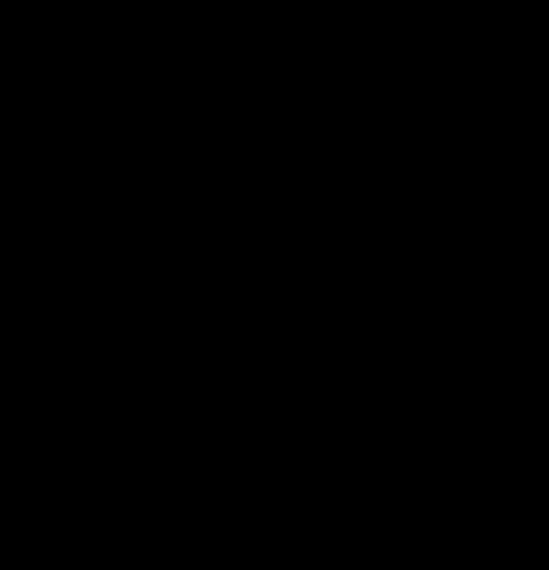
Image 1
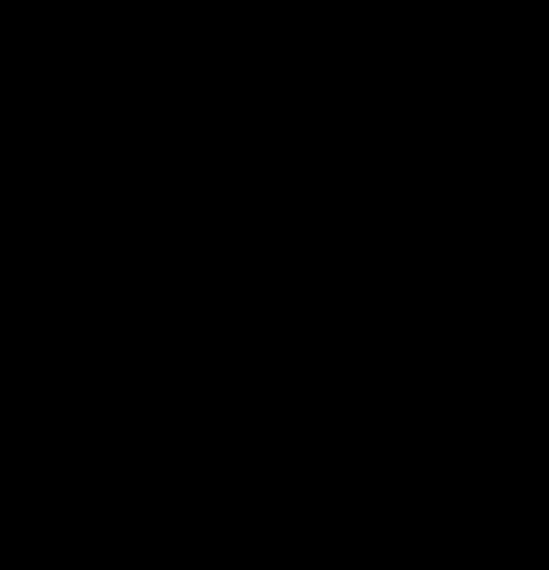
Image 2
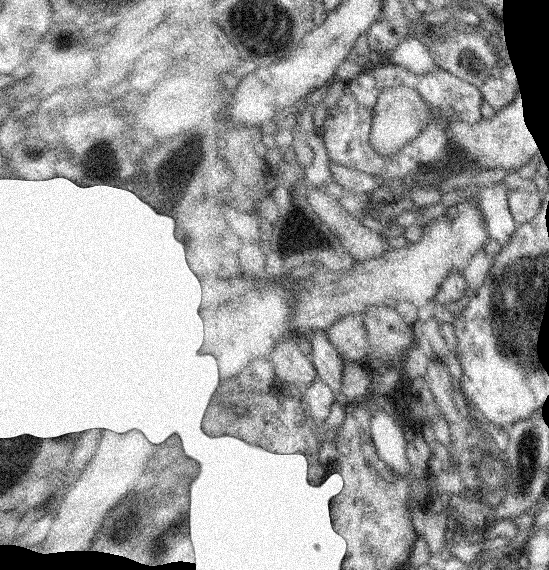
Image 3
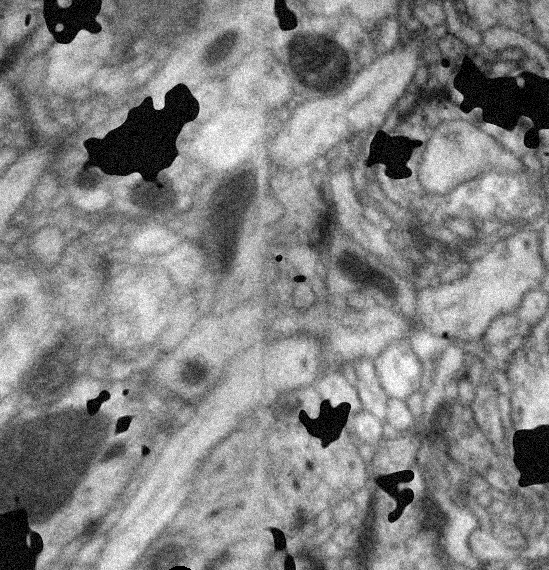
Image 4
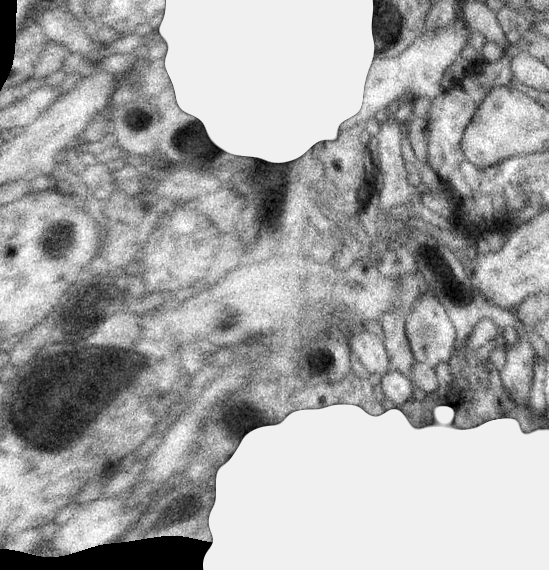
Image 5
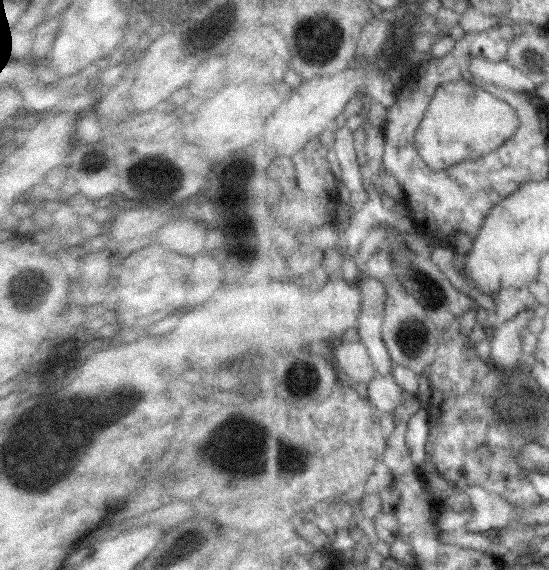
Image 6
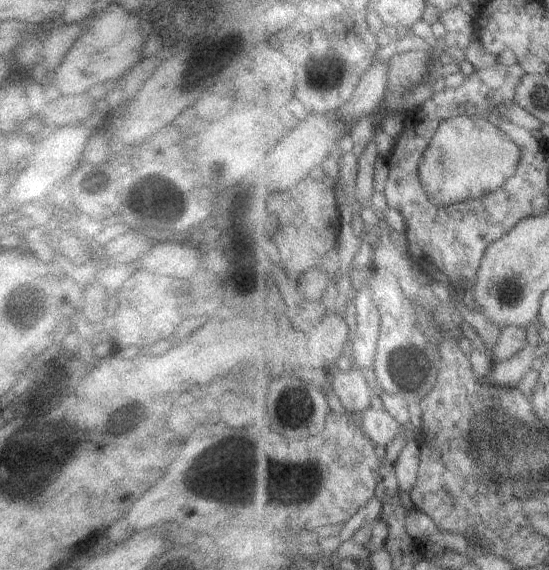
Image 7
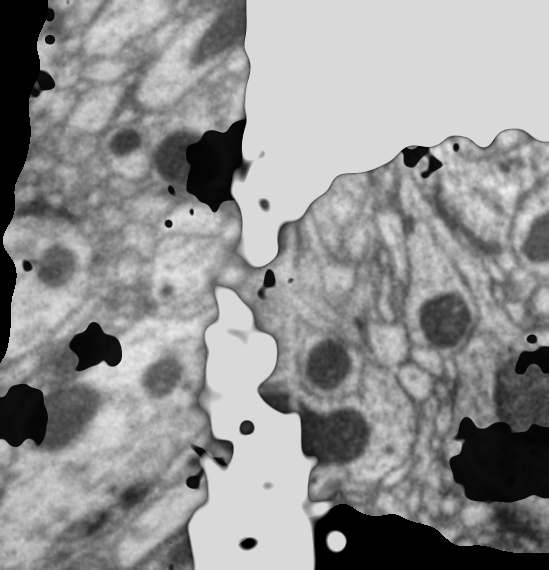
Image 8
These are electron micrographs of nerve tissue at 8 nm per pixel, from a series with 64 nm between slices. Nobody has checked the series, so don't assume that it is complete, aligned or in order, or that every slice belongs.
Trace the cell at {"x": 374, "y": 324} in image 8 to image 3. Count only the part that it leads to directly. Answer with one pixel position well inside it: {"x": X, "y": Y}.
{"x": 292, "y": 367}

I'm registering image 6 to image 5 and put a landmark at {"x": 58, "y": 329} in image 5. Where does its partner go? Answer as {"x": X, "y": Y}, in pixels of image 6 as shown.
{"x": 38, "y": 378}

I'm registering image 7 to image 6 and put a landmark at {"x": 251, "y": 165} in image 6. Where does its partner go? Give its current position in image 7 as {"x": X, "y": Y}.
{"x": 251, "y": 191}

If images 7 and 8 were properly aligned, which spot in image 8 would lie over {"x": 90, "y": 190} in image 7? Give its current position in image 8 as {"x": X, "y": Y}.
{"x": 118, "y": 149}

